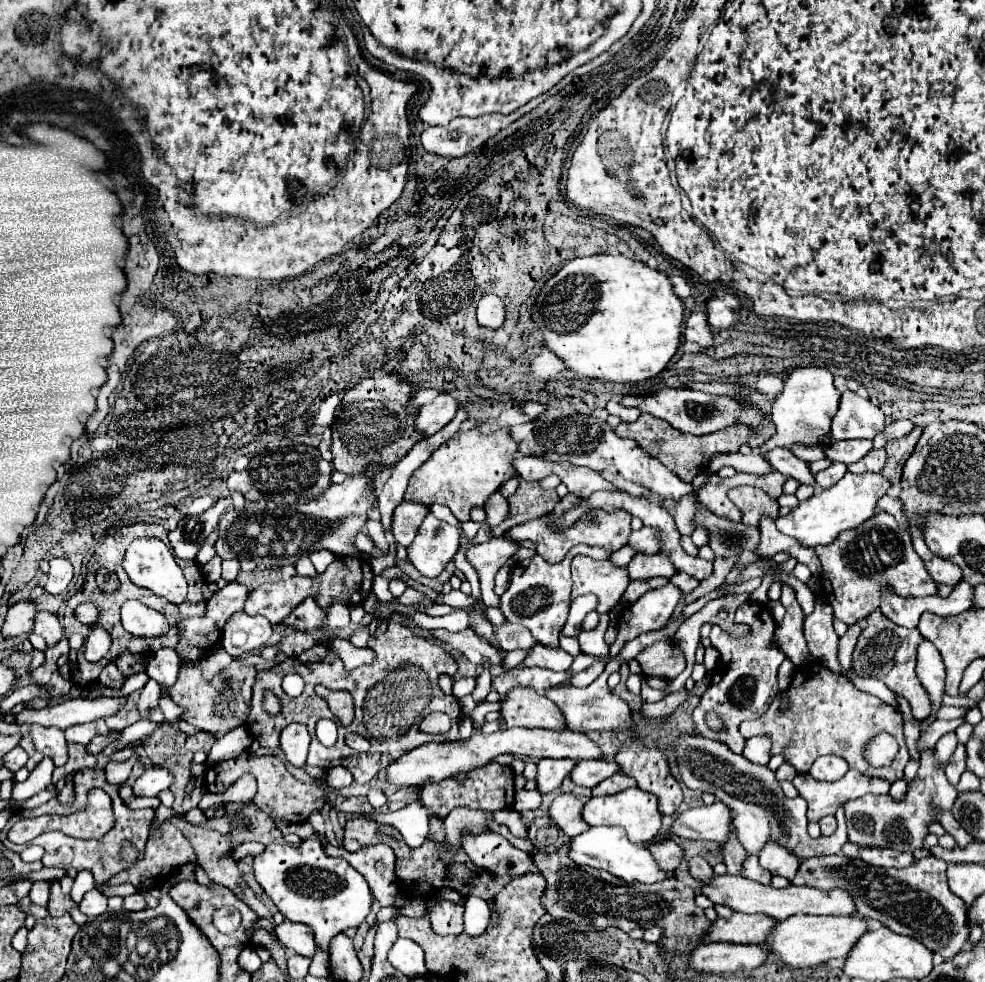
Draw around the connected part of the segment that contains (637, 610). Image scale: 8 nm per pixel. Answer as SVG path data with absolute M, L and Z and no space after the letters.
M667 584L663 588L649 590L635 604L627 606L619 620L617 640L609 646L611 648L609 656L611 658L617 656L627 640L633 640L643 632L663 628L669 622L679 598L681 598L681 590L673 584Z

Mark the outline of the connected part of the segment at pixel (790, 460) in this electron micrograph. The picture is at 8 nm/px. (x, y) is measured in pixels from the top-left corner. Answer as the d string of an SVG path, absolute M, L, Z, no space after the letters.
M775 448L775 450L767 452L765 458L771 462L771 466L773 466L777 472L795 478L799 484L809 484L809 486L813 486L813 488L817 486L813 474L811 474L811 470L809 470L809 464L803 462L803 460L799 460L799 458L795 458L789 450L785 450L785 448Z

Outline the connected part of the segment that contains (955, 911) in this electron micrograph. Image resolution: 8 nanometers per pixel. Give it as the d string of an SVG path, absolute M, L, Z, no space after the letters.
M843 854L815 856L801 862L795 886L811 886L821 892L841 888L851 894L855 902L855 912L863 918L875 918L897 934L913 936L921 940L931 952L939 952L945 960L951 960L965 944L969 936L967 926L967 906L965 902L949 890L947 884L947 862L933 856L915 860L907 868L881 868L871 866L861 858L847 858Z

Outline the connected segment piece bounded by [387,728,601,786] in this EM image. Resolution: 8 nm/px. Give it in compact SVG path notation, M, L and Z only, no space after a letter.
M507 728L495 734L481 734L475 732L467 740L457 742L443 742L443 744L423 744L413 748L411 752L403 754L395 762L387 766L387 782L393 786L425 786L435 784L445 778L455 778L457 774L471 772L475 768L483 768L485 764L493 762L499 754L515 754L515 756L529 756L529 758L573 758L573 760L587 760L587 758L601 758L601 750L595 742L591 742L581 732L571 730L545 730L545 728Z

